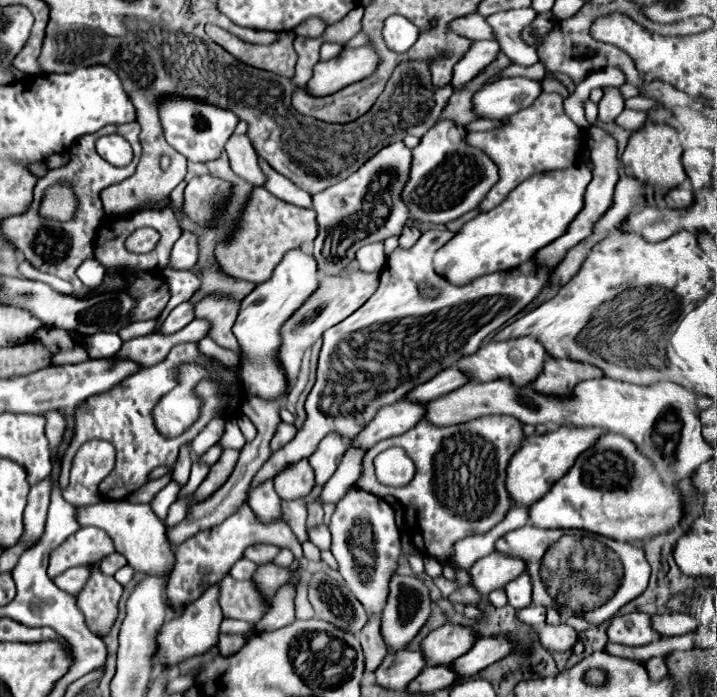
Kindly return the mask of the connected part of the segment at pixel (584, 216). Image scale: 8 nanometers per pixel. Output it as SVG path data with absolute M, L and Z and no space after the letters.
M591 126L589 128L589 132L587 132L587 146L589 146L589 150L591 150L591 162L593 162L593 180L591 180L591 184L589 184L589 188L587 188L587 192L585 192L585 206L583 206L583 210L577 214L577 218L571 222L571 228L561 236L561 238L557 238L555 242L551 242L551 244L547 244L545 248L541 248L535 256L539 256L537 260L539 262L543 262L543 264L551 264L551 268L555 268L561 260L563 260L563 256L567 254L567 250L569 248L573 248L575 244L579 244L581 240L585 240L587 236L591 236L591 232L593 232L593 226L595 226L595 222L609 210L609 206L613 204L613 192L615 192L615 184L619 182L619 168L621 168L621 164L619 164L619 158L617 158L617 140L609 134L609 132L605 132L605 130L601 130L601 128L597 128L597 126Z

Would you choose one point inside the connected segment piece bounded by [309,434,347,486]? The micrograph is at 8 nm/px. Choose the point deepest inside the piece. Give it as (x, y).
(324, 462)

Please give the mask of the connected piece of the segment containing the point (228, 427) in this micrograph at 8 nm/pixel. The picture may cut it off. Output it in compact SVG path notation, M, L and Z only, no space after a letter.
M230 417L225 425L225 432L219 444L223 449L232 448L241 451L246 444L246 440L240 431L235 417Z

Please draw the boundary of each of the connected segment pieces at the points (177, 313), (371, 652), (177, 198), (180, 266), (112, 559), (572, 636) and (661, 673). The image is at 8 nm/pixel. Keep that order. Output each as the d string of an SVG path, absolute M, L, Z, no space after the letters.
M183 302L175 310L169 312L169 316L165 318L165 322L159 328L159 334L175 334L181 328L185 328L193 318L195 318L193 304L191 302Z
M369 616L369 622L359 634L359 642L365 654L365 672L373 674L387 656L387 646L379 634L379 616Z
M182 181L177 185L177 187L171 192L170 198L172 199L172 207L176 215L181 215L181 209L183 205L183 194L185 187L187 185L186 181Z
M183 232L173 246L167 267L174 270L190 270L197 262L198 252L197 236L193 232Z
M115 552L99 562L99 568L105 575L113 576L117 570L127 564L126 558Z
M561 622L561 624L557 624L557 626L545 624L543 628L539 628L539 638L541 638L541 644L543 644L549 652L569 650L569 648L573 648L573 644L577 642L577 632L575 632L575 628L571 628L567 622Z
M655 657L645 664L648 674L652 680L662 680L668 673L664 658Z

